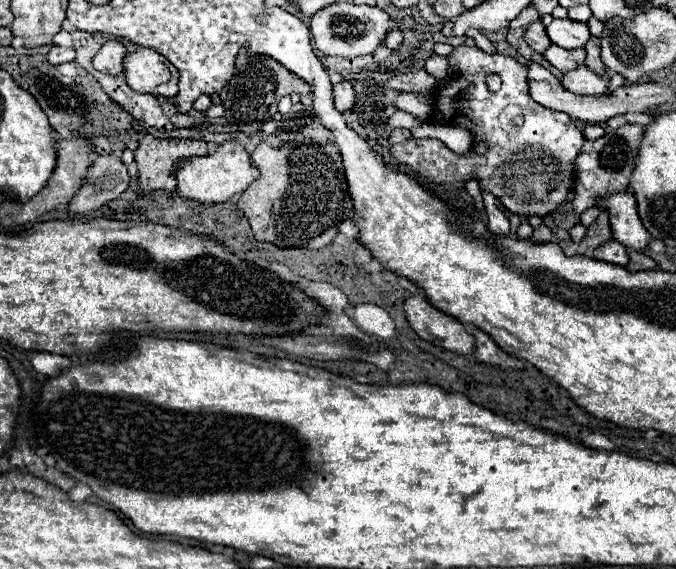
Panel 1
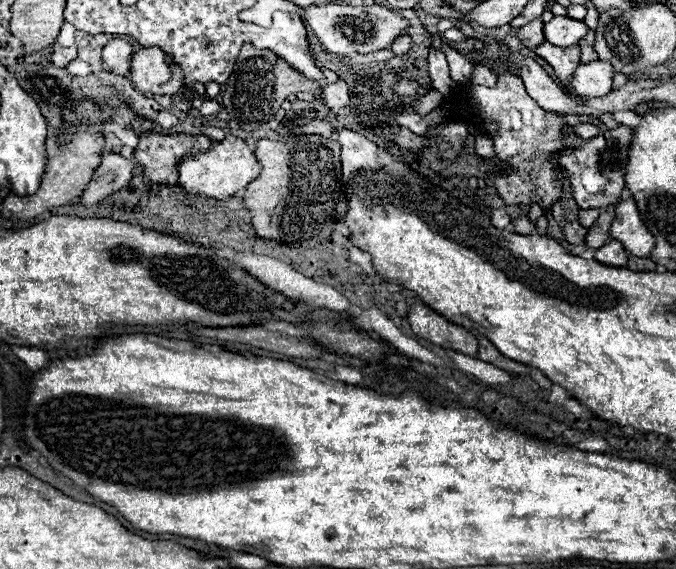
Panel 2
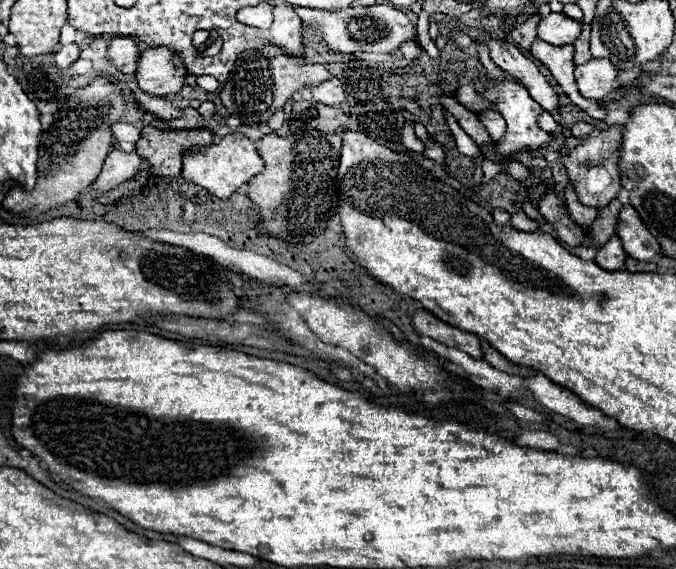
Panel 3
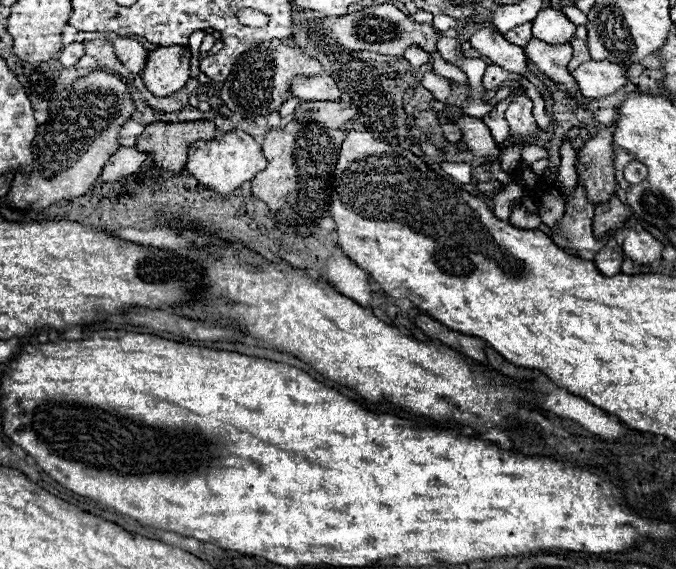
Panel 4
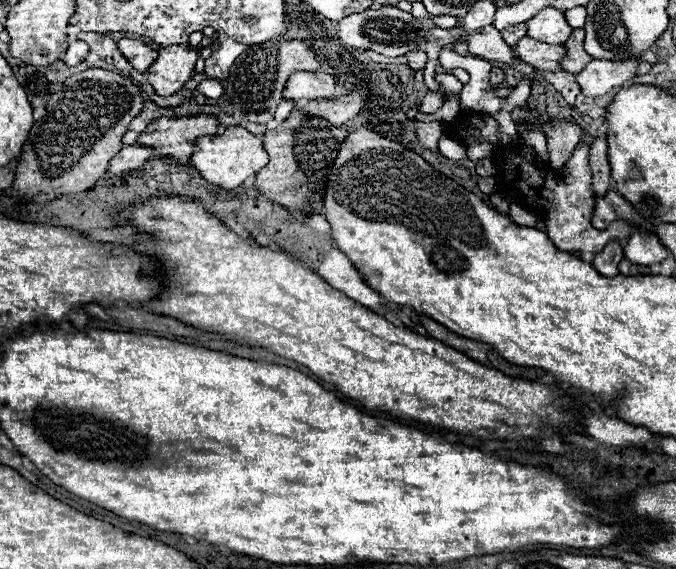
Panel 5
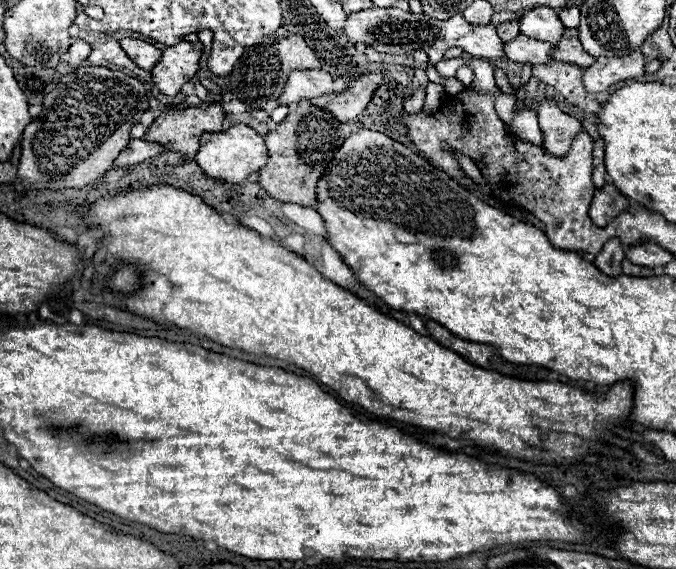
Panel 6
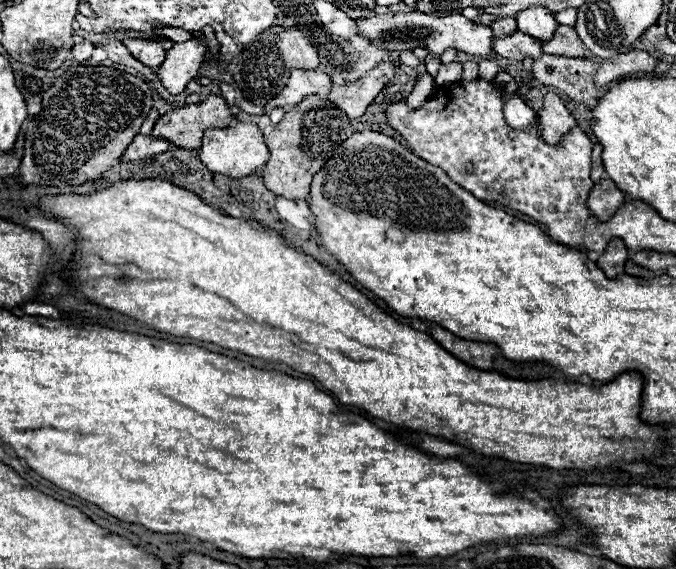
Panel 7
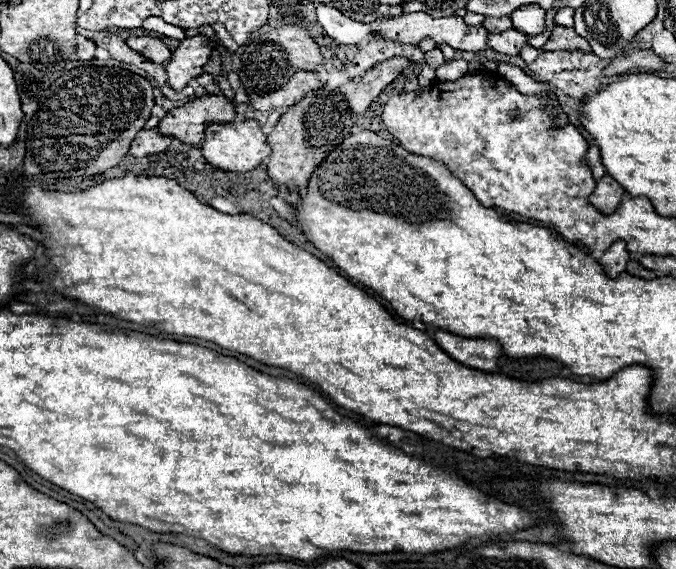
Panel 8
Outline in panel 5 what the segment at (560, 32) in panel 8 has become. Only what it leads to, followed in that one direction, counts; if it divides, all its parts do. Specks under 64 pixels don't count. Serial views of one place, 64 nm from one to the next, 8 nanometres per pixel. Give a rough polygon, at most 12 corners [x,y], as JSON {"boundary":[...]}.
{"boundary":[[572,30],[560,60],[564,70],[576,74],[592,56],[584,52],[584,30]]}

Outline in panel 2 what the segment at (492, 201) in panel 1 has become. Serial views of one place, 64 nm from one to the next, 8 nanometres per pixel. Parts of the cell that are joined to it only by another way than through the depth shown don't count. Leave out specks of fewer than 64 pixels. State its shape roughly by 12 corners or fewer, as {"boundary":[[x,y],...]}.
{"boundary":[[500,208],[492,210],[492,224],[500,230],[510,226],[510,216]]}

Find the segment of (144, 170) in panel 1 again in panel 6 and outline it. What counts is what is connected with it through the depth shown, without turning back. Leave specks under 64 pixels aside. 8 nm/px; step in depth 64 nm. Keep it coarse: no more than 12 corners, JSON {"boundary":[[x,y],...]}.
{"boundary":[[218,102],[164,112],[144,140],[194,156],[200,134],[222,130]]}

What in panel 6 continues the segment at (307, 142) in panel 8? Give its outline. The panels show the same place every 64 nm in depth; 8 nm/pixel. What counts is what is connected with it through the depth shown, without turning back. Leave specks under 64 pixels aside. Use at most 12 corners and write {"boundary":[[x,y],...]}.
{"boundary":[[310,100],[266,134],[260,186],[316,206],[316,182],[346,140]]}

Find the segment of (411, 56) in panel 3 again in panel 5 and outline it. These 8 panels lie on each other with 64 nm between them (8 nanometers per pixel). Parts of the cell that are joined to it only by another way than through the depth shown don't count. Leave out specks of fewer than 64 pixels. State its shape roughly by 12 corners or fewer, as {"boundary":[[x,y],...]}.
{"boundary":[[414,50],[408,58],[412,70],[422,70],[426,66],[426,54]]}

